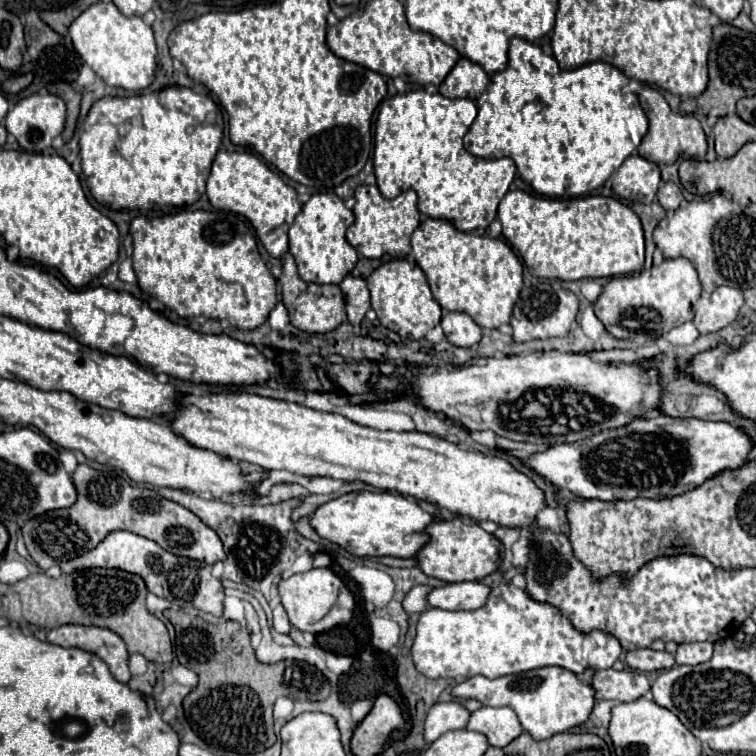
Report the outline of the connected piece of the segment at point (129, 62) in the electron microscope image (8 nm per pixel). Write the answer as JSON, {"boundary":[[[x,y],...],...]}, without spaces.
{"boundary":[[[97,2],[73,20],[69,26],[69,36],[83,62],[91,66],[95,74],[101,76],[109,86],[135,92],[147,88],[153,82],[157,68],[157,46],[153,30],[143,22],[143,18],[127,18],[117,10],[113,2]]]}

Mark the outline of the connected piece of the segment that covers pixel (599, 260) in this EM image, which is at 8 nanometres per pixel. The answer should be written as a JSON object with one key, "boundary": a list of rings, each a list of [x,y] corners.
{"boundary":[[[509,190],[497,218],[503,224],[503,236],[519,250],[529,272],[539,278],[581,280],[633,274],[643,268],[645,240],[637,214],[615,198],[545,198],[523,190]]]}

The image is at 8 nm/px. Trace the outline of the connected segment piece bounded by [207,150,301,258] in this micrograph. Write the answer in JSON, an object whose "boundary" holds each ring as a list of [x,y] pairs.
{"boundary":[[[219,152],[215,156],[211,174],[207,178],[207,196],[209,202],[219,210],[229,210],[235,214],[243,214],[253,224],[261,244],[265,250],[279,258],[289,250],[287,230],[295,216],[301,212],[301,204],[297,200],[297,192],[293,186],[283,182],[279,174],[275,174],[261,158],[251,152]]]}

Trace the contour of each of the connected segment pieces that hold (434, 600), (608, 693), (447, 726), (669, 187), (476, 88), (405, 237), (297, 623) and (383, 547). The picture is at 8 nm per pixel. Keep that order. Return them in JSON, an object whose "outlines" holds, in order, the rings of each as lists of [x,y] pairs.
{"outlines":[[[[457,582],[457,584],[447,584],[443,588],[435,588],[427,600],[433,608],[477,610],[485,606],[489,592],[491,586],[483,582]]],[[[599,670],[595,672],[591,686],[595,688],[597,700],[619,700],[619,702],[633,702],[651,690],[651,682],[645,674],[633,670]]],[[[457,700],[451,702],[437,702],[425,720],[425,742],[435,742],[441,734],[449,730],[465,728],[469,722],[471,712]]],[[[663,182],[657,192],[657,198],[665,210],[677,210],[679,204],[683,202],[683,194],[673,182]]],[[[459,58],[449,76],[439,86],[439,92],[447,98],[477,100],[489,86],[489,74],[469,58]]],[[[359,186],[355,190],[355,222],[347,228],[347,242],[365,258],[379,258],[383,254],[391,254],[395,258],[405,258],[411,252],[409,238],[413,230],[419,226],[419,210],[417,210],[417,194],[413,190],[401,192],[397,198],[387,200],[381,196],[377,186]]],[[[313,568],[305,574],[295,574],[287,580],[281,580],[279,584],[279,592],[281,592],[281,602],[289,614],[289,622],[291,626],[299,628],[301,632],[309,632],[309,626],[323,620],[331,608],[337,602],[341,590],[341,578],[337,574],[333,574],[329,568]]],[[[349,492],[335,500],[329,500],[315,508],[309,516],[311,528],[325,540],[341,546],[353,556],[397,556],[413,558],[417,550],[427,542],[425,528],[433,522],[433,516],[423,510],[415,500],[391,492]]]]}

